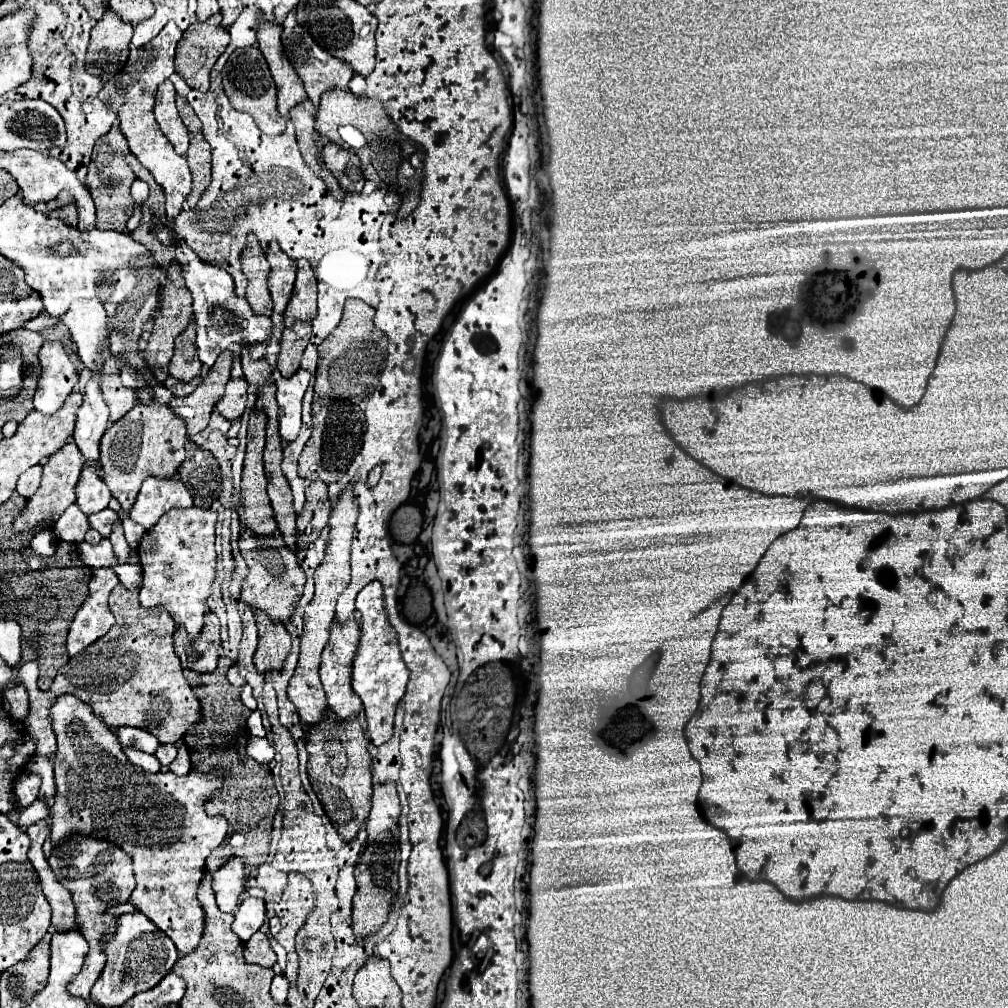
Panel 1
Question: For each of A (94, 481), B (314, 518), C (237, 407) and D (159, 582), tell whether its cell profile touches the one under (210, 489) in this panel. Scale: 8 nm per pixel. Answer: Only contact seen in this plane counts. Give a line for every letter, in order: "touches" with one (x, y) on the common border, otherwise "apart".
A: apart
B: apart
C: apart
D: touches (201, 507)

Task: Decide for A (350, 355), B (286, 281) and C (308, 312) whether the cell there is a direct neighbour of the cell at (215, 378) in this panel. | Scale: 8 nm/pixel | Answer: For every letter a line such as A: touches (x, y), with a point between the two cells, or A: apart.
A: apart
B: apart
C: apart

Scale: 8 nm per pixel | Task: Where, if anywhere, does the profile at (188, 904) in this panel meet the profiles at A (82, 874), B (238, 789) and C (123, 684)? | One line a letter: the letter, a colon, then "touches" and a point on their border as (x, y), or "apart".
A: touches (112, 843)
B: touches (210, 797)
C: touches (83, 702)

